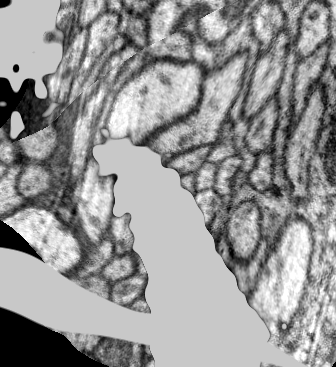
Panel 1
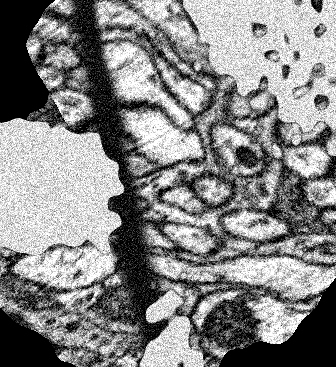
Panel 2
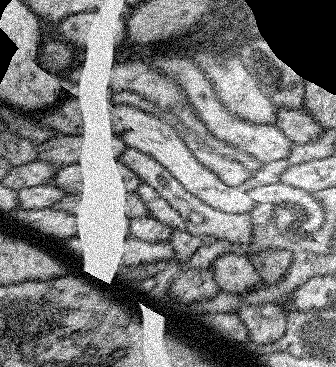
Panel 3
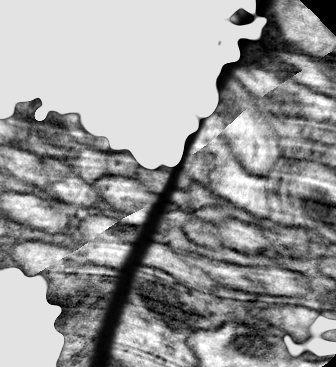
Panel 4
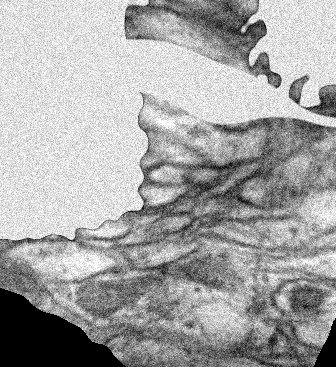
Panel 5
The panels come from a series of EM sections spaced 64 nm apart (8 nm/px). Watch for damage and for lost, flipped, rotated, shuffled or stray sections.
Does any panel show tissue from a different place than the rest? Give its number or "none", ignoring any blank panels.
none

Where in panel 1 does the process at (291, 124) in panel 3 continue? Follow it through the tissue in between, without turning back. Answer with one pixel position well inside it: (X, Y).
(93, 3)

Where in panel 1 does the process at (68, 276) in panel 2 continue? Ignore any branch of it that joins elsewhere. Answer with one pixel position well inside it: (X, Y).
(281, 282)

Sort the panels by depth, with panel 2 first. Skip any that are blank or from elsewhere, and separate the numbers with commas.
2, 5, 3, 4, 1

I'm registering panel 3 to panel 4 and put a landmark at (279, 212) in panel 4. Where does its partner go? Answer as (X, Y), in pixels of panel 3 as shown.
(277, 239)

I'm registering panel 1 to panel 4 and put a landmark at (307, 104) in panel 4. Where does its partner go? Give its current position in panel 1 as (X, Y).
(96, 56)

